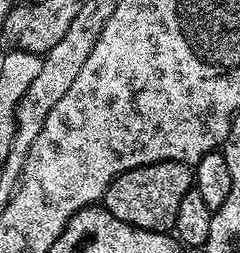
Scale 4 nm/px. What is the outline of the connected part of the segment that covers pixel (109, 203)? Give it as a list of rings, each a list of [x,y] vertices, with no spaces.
[[[154,162],[148,166],[133,168],[113,179],[103,193],[101,205],[125,224],[166,234],[174,231],[181,200],[185,197],[185,192],[192,189],[193,170],[188,163]]]

